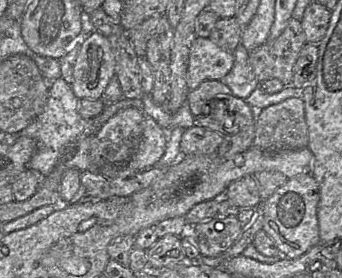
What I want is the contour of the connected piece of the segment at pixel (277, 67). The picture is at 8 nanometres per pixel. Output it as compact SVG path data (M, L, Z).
M290 18L279 37L249 52L249 63L256 80L260 83L276 78L285 86L291 86L294 65L305 43L301 21Z

